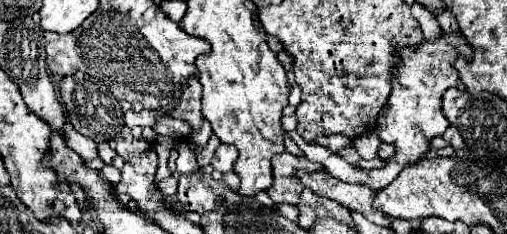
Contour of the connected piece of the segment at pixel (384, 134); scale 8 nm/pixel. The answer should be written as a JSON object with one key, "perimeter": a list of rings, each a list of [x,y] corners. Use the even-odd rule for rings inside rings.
{"perimeter":[[[441,32],[435,40],[423,40],[415,48],[395,48],[395,52],[399,62],[391,70],[393,90],[377,118],[377,134],[383,142],[393,142],[397,150],[387,160],[387,166],[379,170],[363,170],[359,182],[367,184],[371,190],[381,190],[393,182],[405,164],[417,162],[429,150],[429,140],[433,136],[441,136],[445,132],[449,122],[441,112],[441,96],[447,88],[457,86],[459,82],[459,72],[453,66],[457,56],[473,56],[473,48],[469,48],[469,42],[461,32]]]}

